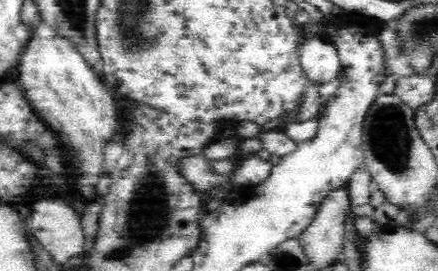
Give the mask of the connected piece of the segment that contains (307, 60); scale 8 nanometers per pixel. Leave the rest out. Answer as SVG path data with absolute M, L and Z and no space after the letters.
M317 35L306 37L301 43L298 60L307 84L327 85L340 74L337 52L329 42Z

